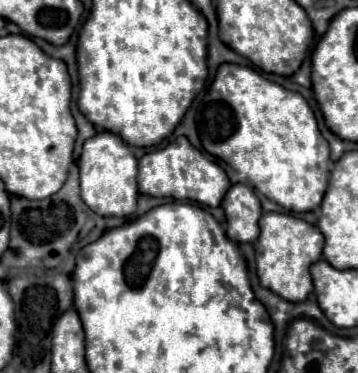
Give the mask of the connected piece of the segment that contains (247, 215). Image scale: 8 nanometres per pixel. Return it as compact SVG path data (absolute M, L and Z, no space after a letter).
M233 184L221 206L227 218L227 236L233 242L255 242L259 238L261 204L249 186Z

